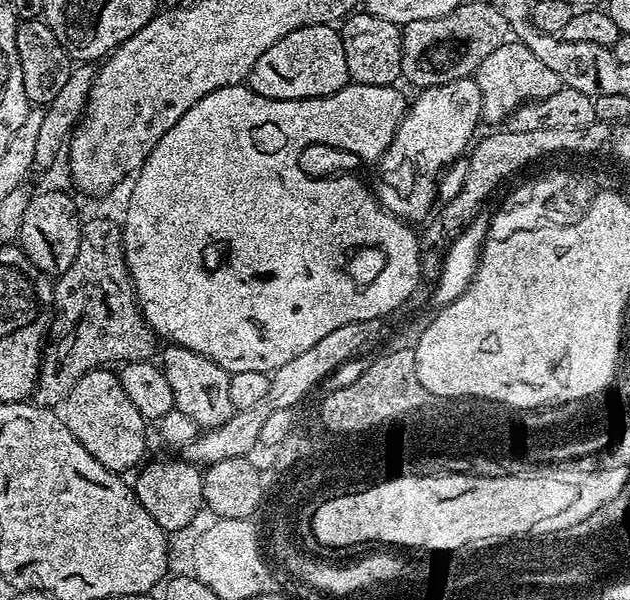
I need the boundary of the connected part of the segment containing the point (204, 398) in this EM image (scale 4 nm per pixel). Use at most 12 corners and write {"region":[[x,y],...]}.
{"region":[[186,347],[166,348],[176,410],[201,429],[235,414],[230,372]]}

